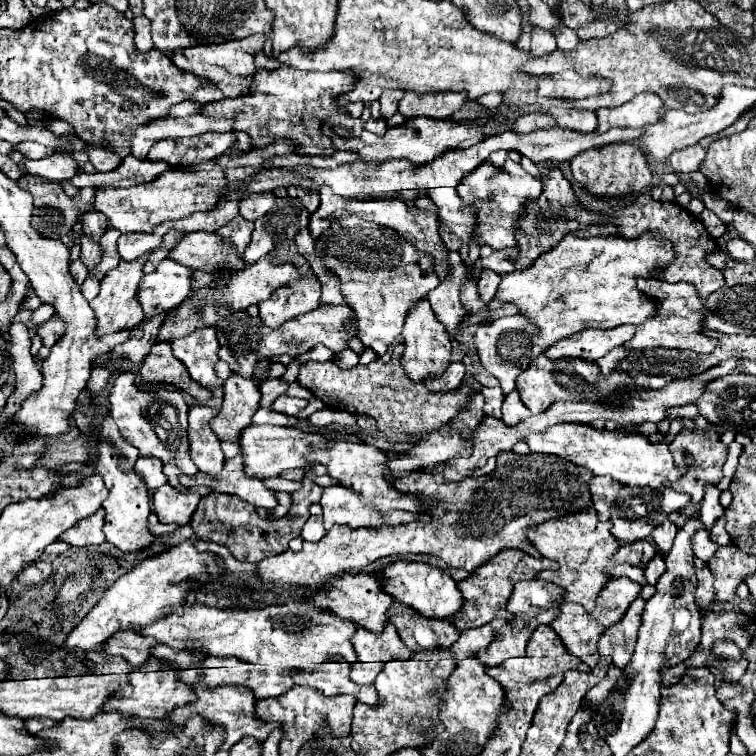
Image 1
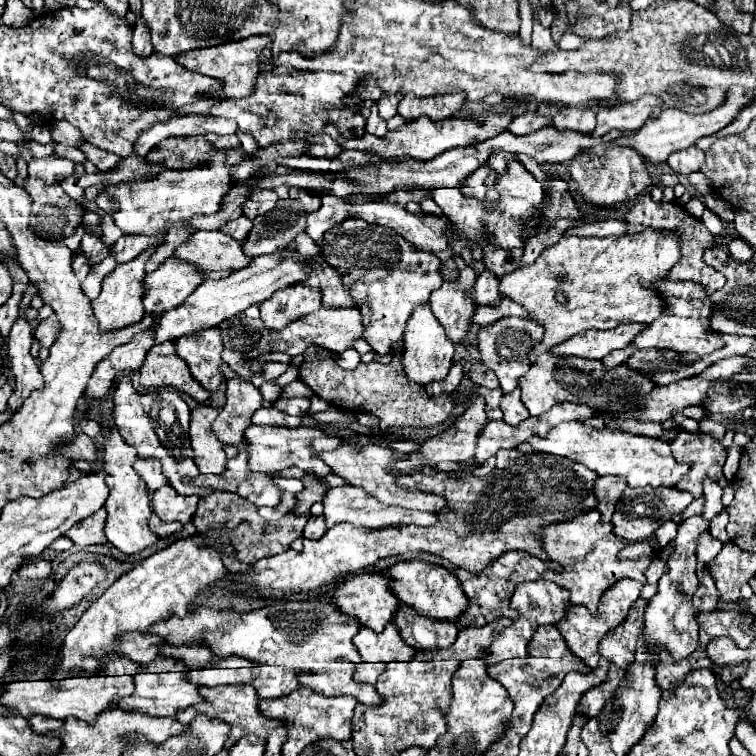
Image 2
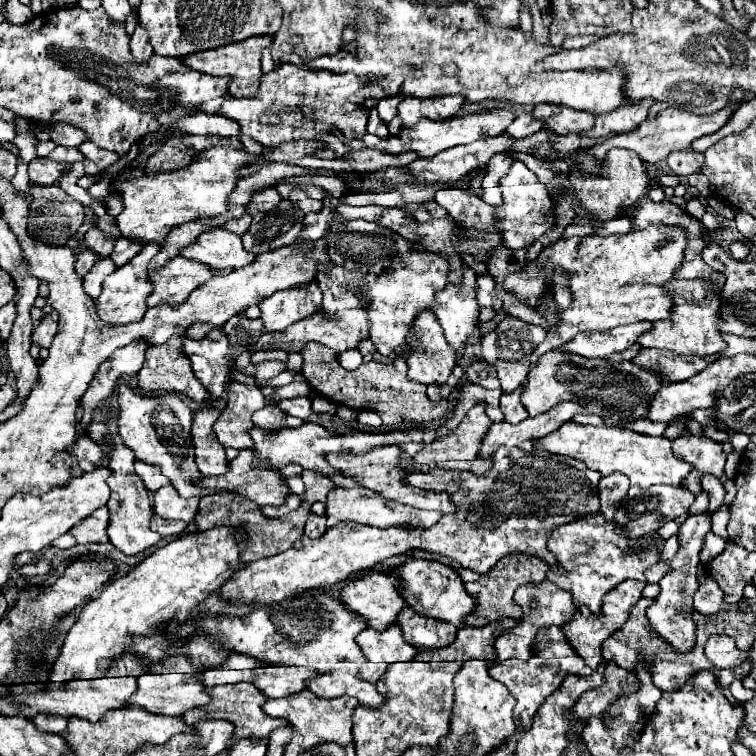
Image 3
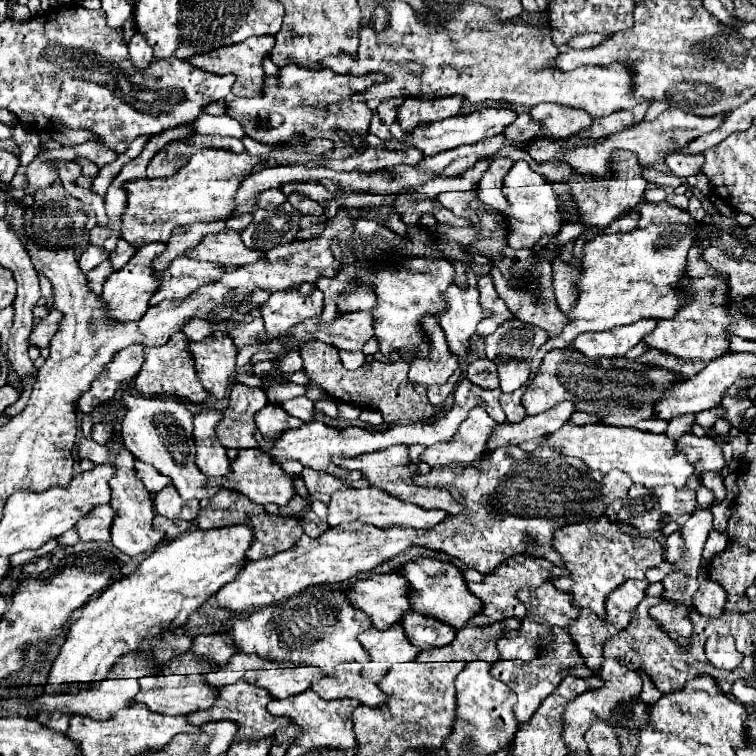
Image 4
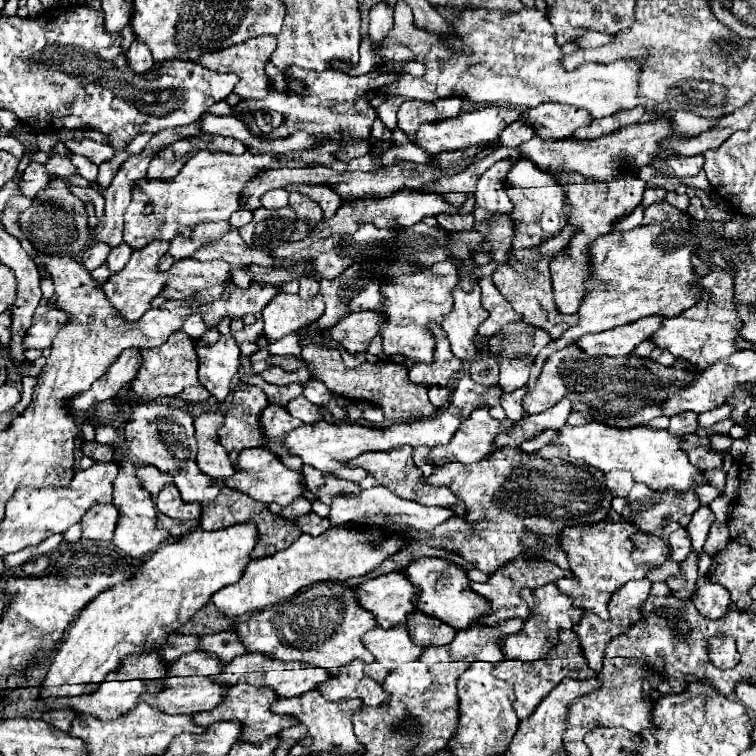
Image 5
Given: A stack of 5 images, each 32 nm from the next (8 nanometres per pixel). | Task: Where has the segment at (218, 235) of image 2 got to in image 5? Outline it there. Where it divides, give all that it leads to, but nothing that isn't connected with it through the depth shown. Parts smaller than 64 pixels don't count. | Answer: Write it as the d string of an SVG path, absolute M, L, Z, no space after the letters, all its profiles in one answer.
M232 230L218 242L212 242L212 244L206 244L204 248L200 248L194 254L194 258L196 260L224 260L232 266L264 264L266 268L270 268L272 264L280 264L280 260L272 260L270 250L254 250L254 248L246 246L246 242L242 240L242 236L236 230Z

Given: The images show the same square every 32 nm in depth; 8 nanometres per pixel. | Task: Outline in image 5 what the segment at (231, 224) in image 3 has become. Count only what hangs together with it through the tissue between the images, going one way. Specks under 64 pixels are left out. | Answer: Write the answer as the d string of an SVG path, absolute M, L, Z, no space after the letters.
M238 210L238 212L234 212L232 214L232 218L230 218L230 224L232 224L232 228L240 228L240 226L246 226L248 222L252 222L252 212L250 210Z

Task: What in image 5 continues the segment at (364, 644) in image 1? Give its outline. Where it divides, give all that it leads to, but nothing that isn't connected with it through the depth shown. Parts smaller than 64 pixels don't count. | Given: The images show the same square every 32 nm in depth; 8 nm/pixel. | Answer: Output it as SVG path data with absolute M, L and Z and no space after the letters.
M404 624L398 628L390 628L390 630L384 630L378 626L370 630L362 640L366 648L376 656L378 662L406 664L406 662L420 658L420 654L424 652L424 648L420 648L418 644L412 644Z

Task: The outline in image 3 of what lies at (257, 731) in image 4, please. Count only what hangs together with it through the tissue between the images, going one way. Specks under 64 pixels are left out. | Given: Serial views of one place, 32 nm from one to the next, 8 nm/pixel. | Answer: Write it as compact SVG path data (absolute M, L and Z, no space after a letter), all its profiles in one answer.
M238 682L238 684L226 684L226 686L216 686L216 688L208 688L208 692L212 694L212 702L204 708L194 708L186 714L182 714L184 722L188 724L196 724L200 718L210 718L210 720L228 720L236 726L232 740L242 740L242 738L268 738L272 730L280 728L280 726L288 726L286 720L280 718L272 718L264 712L264 702L268 700L264 696L264 692L260 692L254 684L246 684L246 682Z

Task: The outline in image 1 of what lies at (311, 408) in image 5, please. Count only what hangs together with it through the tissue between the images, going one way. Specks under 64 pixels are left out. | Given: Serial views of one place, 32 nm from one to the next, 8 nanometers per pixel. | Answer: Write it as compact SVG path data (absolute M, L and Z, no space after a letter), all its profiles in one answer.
M278 396L272 404L272 408L276 412L282 412L282 414L288 414L288 416L296 416L300 410L304 410L308 406L308 400L302 400L302 398L290 398L290 396Z

